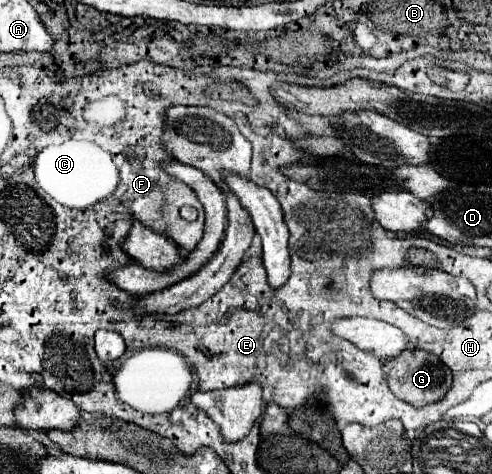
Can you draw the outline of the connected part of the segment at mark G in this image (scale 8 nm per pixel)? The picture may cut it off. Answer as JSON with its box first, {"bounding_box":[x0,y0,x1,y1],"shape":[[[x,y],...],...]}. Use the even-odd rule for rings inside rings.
{"bounding_box":[385,350,451,406],"shape":[[[403,350],[397,358],[389,358],[385,362],[385,380],[389,390],[399,398],[413,406],[425,406],[441,400],[451,388],[451,370],[431,352],[425,350]]]}

